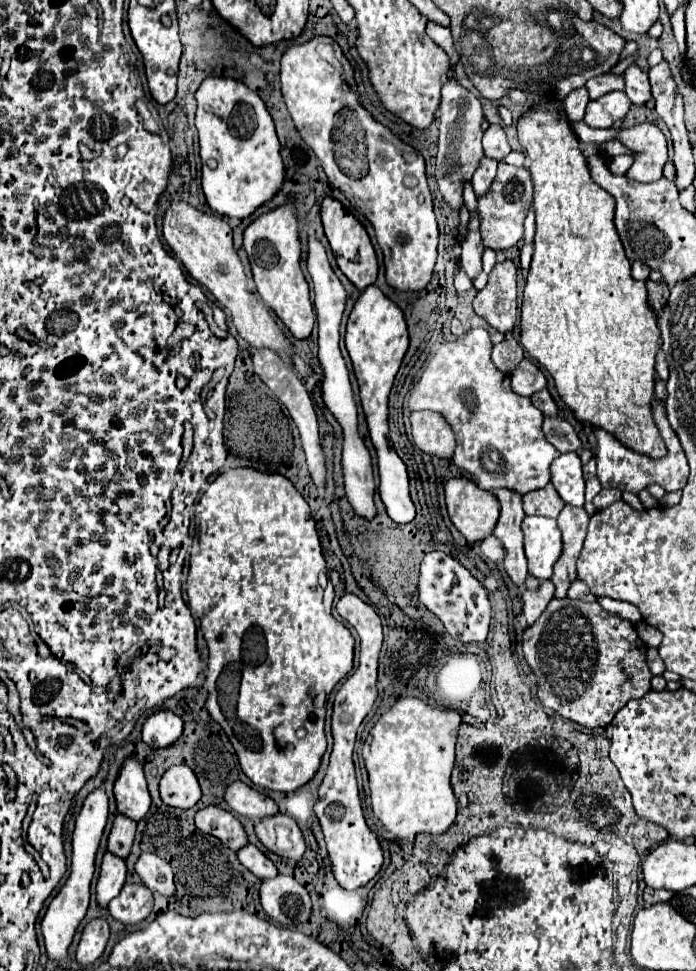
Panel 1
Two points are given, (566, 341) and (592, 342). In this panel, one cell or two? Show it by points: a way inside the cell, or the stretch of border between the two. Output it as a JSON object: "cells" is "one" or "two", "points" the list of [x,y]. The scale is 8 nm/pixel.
{"cells":"one","points":[[578,346]]}

